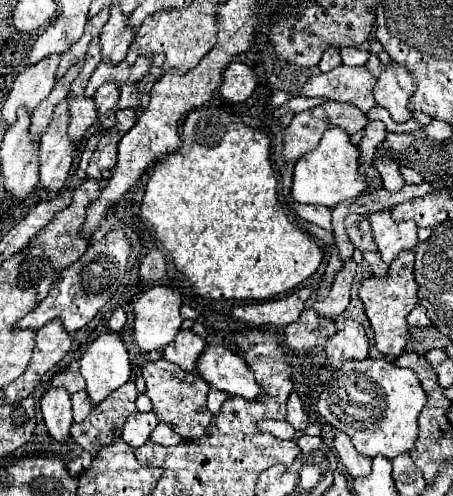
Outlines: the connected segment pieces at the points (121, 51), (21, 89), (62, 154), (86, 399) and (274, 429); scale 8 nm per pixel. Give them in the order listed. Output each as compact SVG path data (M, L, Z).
M116 6L110 8L110 18L104 24L104 30L100 34L102 62L120 64L124 60L126 50L128 50L128 46L132 44L132 40L136 36L136 32L128 32L128 28L124 28L126 20L128 20L128 16L124 16L120 12L120 8L116 8Z
M50 56L20 72L2 108L6 128L10 128L16 122L16 110L20 106L26 108L28 114L32 114L36 106L48 96L48 92L54 88L54 74L56 74L58 62L60 62L60 56Z
M62 100L54 108L54 116L46 132L40 136L40 184L48 196L56 196L68 180L68 172L74 160L76 144L68 140L68 100Z
M86 392L72 394L72 416L74 416L74 422L82 422L88 416L90 408L92 408L92 402L90 402L90 396Z
M262 420L258 424L260 432L270 432L276 438L284 438L284 440L292 440L294 438L294 428L290 424L286 424L286 420Z

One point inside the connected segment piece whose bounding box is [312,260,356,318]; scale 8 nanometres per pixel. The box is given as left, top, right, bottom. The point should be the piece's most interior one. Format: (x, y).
(335, 303)

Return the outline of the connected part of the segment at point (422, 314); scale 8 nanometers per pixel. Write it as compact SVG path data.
M416 304L416 308L408 314L408 324L410 324L410 326L420 326L420 328L430 326L430 320L428 320L428 316L426 316L426 308L420 306L420 304Z

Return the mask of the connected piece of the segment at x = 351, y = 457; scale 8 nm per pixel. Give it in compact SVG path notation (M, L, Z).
M336 432L334 448L338 450L338 456L340 456L342 464L346 466L346 470L350 472L352 478L370 476L370 472L372 472L372 470L370 470L370 460L364 458L364 456L360 456L360 454L354 450L354 446L352 446L348 434L344 434L344 432Z

